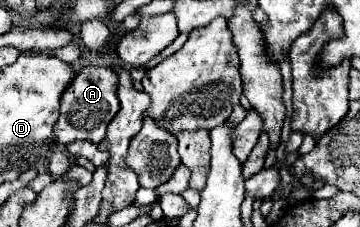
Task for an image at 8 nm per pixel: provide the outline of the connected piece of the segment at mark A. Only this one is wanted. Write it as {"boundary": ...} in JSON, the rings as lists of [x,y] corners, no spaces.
{"boundary":[[[107,67],[81,69],[61,97],[61,115],[59,115],[59,121],[55,123],[55,129],[53,129],[57,141],[63,145],[73,143],[77,139],[101,143],[105,137],[107,125],[111,123],[111,119],[119,111],[117,85],[119,85],[119,77]]]}

